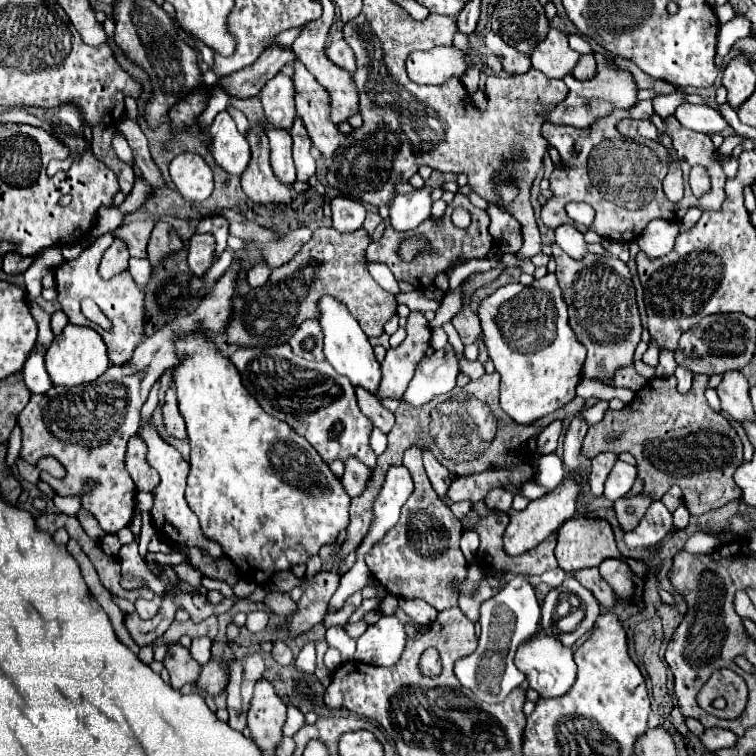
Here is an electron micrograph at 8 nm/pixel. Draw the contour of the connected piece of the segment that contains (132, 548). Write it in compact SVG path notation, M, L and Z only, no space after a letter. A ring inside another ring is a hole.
M132 541L128 545L122 545L120 549L120 565L122 565L122 587L124 589L134 589L134 587L140 587L140 585L148 585L158 597L162 597L162 591L166 589L166 583L162 579L158 579L148 563L140 557L138 553L138 543Z

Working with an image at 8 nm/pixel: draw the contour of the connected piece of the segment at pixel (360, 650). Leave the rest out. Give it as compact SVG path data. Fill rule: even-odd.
M396 615L382 617L378 623L370 625L368 631L356 639L354 661L392 667L404 649L406 633L404 625Z

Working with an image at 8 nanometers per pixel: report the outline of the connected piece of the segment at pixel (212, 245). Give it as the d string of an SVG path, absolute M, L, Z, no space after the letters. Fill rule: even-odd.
M192 235L190 251L188 251L188 265L196 277L202 277L214 263L216 253L216 239L212 235Z

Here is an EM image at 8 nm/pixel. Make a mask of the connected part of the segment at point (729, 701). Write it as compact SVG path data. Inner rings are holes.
M716 669L704 689L698 693L698 705L716 717L740 717L748 703L746 681L730 669ZM724 699L724 707L716 707L716 701Z

